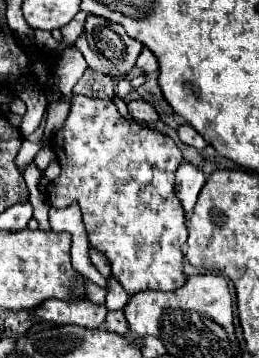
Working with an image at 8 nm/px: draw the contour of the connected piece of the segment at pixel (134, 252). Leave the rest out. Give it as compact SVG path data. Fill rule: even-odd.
M75 95L71 99L71 113L63 125L63 129L53 137L51 141L51 147L59 159L59 165L61 165L61 175L51 181L49 189L47 189L47 195L49 195L49 203L53 207L69 207L73 203L77 203L81 207L81 215L83 215L83 223L85 223L85 229L87 229L87 235L89 235L89 243L99 249L111 263L111 271L113 275L121 281L121 285L125 287L125 291L129 295L133 293L139 293L139 291L147 291L147 289L155 289L155 291L173 291L175 287L181 287L185 283L185 273L183 273L183 253L181 253L181 245L187 241L187 227L185 227L185 211L175 195L175 171L177 167L183 163L183 155L179 151L179 147L173 143L171 137L155 131L155 129L149 129L149 127L141 127L125 117L119 115L115 103L111 99L89 99L89 97L83 97L83 95Z

